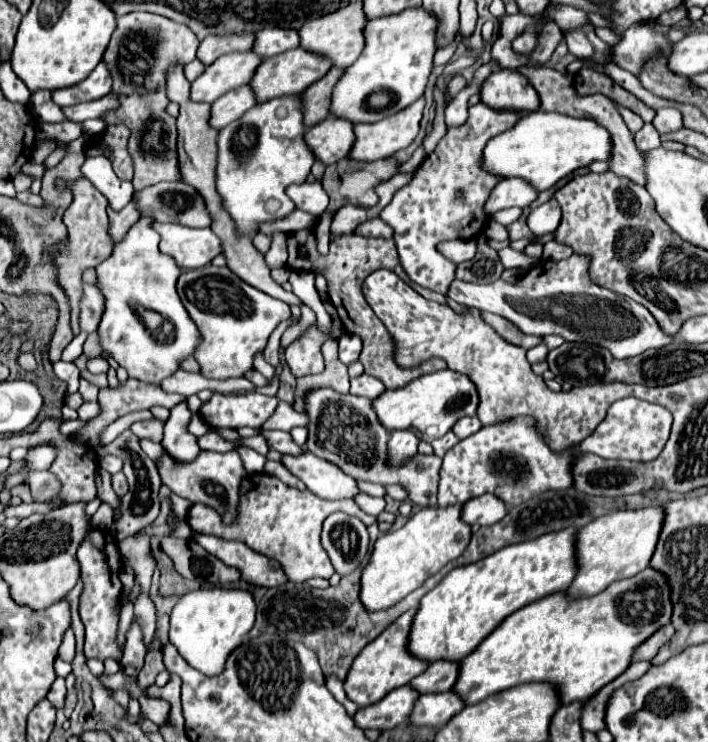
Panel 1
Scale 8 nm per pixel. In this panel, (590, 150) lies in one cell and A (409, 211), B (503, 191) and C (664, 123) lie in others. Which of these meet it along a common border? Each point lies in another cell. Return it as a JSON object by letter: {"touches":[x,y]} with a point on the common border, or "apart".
{"A":{"touches":[492,138]},"B":{"touches":[523,178]},"C":"apart"}

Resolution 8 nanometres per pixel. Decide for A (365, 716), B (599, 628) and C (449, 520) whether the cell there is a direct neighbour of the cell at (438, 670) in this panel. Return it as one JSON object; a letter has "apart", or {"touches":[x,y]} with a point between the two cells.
{"A":{"touches":[415,688]},"B":{"touches":[458,675]},"C":"apart"}

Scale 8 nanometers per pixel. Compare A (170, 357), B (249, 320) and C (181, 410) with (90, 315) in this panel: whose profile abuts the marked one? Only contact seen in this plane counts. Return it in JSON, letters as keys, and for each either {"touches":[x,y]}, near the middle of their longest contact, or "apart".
{"A":{"touches":[104,305]},"B":"apart","C":"apart"}

